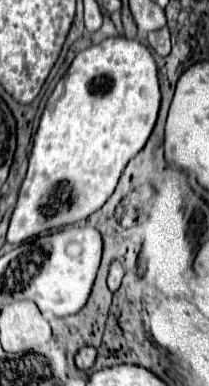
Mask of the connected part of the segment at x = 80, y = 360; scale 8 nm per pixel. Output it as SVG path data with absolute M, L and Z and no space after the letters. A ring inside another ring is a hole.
M87 346L87 348L81 348L75 356L75 364L79 370L89 370L93 364L95 364L95 348L93 346Z

